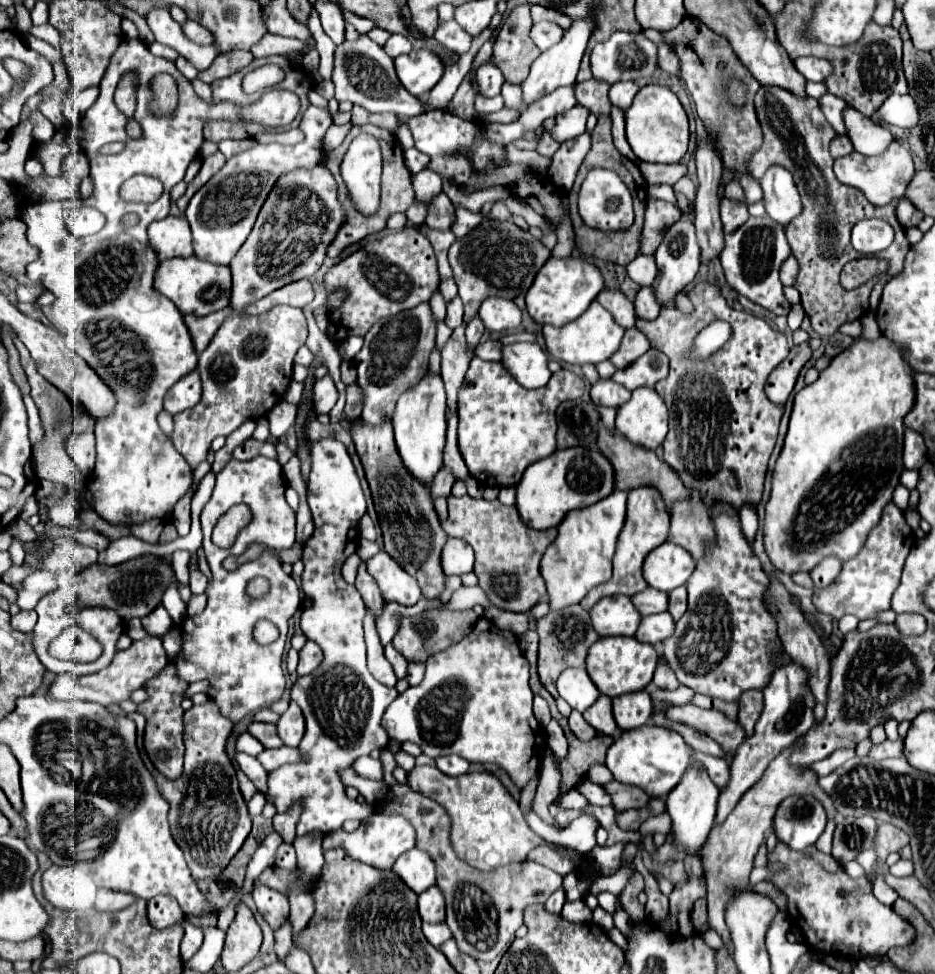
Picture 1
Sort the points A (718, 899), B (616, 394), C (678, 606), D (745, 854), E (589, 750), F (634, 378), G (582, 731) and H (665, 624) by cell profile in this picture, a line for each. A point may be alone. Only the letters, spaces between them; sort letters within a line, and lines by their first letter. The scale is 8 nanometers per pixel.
A D
B
C
E
F
G
H

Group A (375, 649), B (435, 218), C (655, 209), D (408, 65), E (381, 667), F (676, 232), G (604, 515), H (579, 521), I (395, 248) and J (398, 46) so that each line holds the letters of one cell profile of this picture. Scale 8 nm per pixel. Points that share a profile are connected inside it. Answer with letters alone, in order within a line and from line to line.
A E
B
C
D
F
G H
I
J

